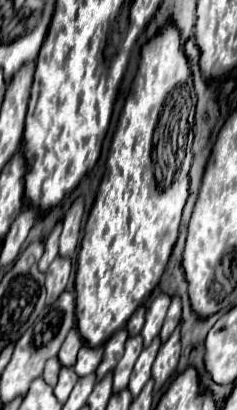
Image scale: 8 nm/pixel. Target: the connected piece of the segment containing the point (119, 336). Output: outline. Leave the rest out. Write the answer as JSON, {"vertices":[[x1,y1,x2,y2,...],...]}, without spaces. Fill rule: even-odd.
{"vertices":[[121,328,119,332,115,332,109,342,105,344,105,354,103,354,103,362,99,364,97,368,97,380,101,380,107,372,111,372,117,362,121,360,123,356,123,350,125,350,125,340,127,340,127,330]]}

